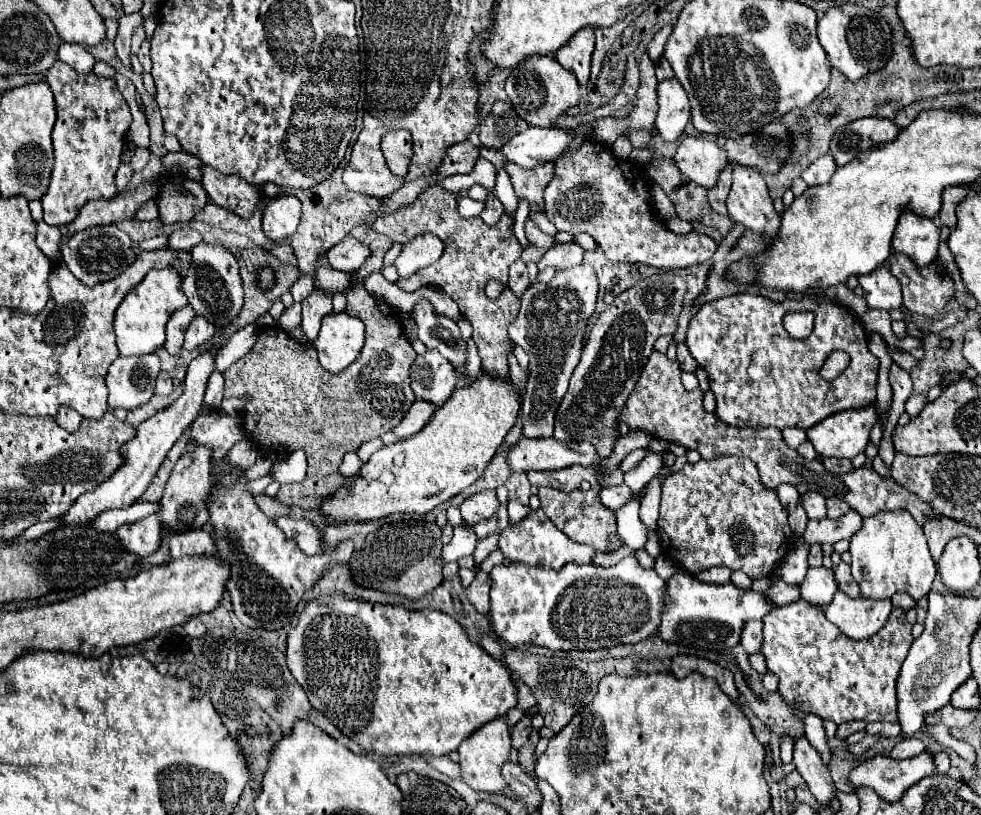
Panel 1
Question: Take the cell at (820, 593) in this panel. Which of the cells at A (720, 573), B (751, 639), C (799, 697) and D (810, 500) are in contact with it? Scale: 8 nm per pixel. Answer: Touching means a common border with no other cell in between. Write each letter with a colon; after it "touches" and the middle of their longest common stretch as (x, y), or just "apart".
A: apart
B: apart
C: touches (811, 602)
D: apart

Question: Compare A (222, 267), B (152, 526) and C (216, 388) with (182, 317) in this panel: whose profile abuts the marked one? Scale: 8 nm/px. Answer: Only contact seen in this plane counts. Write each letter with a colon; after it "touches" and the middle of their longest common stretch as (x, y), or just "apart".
A: touches (192, 308)
B: apart
C: apart

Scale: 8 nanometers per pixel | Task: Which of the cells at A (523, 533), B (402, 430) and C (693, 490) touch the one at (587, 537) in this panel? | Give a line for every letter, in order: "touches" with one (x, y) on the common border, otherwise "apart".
A: touches (564, 533)
B: apart
C: apart

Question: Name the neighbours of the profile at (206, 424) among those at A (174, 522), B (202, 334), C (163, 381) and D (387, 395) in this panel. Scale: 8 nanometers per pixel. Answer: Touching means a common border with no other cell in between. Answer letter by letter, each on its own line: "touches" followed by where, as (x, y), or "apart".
A: touches (210, 453)
B: apart
C: apart
D: touches (243, 427)

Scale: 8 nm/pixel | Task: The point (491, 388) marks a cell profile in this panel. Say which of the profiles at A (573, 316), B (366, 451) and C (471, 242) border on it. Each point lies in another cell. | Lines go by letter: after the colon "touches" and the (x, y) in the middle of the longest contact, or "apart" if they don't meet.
A: touches (521, 403)
B: touches (372, 454)
C: touches (494, 375)

